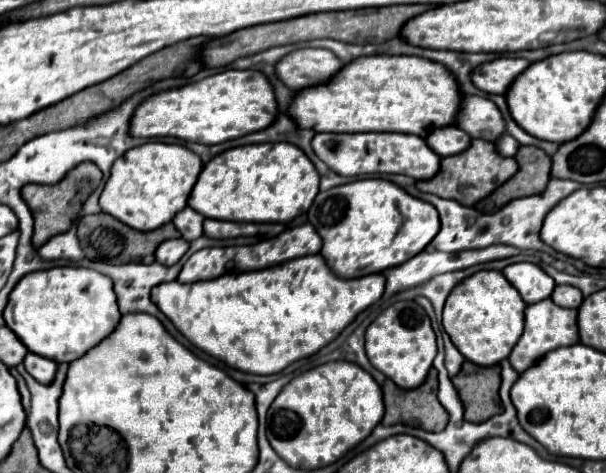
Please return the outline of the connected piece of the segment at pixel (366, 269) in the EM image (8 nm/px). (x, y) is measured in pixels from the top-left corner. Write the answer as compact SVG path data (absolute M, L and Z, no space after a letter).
M383 178L353 180L343 186L319 192L307 212L307 218L323 240L321 256L325 258L329 268L341 278L361 278L407 262L435 238L439 228L439 216L431 204L425 204L423 200L409 196L403 188Z

